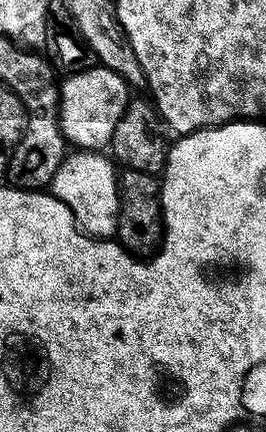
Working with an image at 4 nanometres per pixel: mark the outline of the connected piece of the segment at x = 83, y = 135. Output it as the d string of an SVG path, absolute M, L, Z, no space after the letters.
M99 65L71 72L65 79L68 80L60 83L60 128L65 140L73 148L85 151L107 148L130 98L127 81L109 67Z

